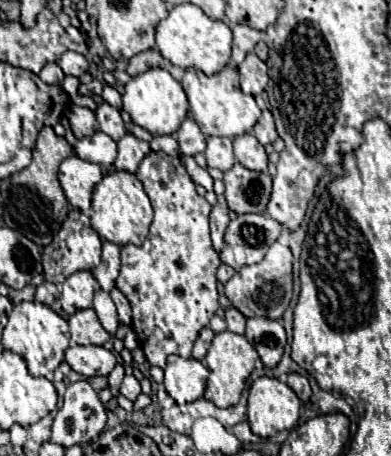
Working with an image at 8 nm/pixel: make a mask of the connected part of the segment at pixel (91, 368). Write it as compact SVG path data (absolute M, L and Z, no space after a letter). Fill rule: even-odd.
M76 345L66 351L66 363L76 373L84 377L94 377L94 375L108 375L116 365L116 357L106 347Z

